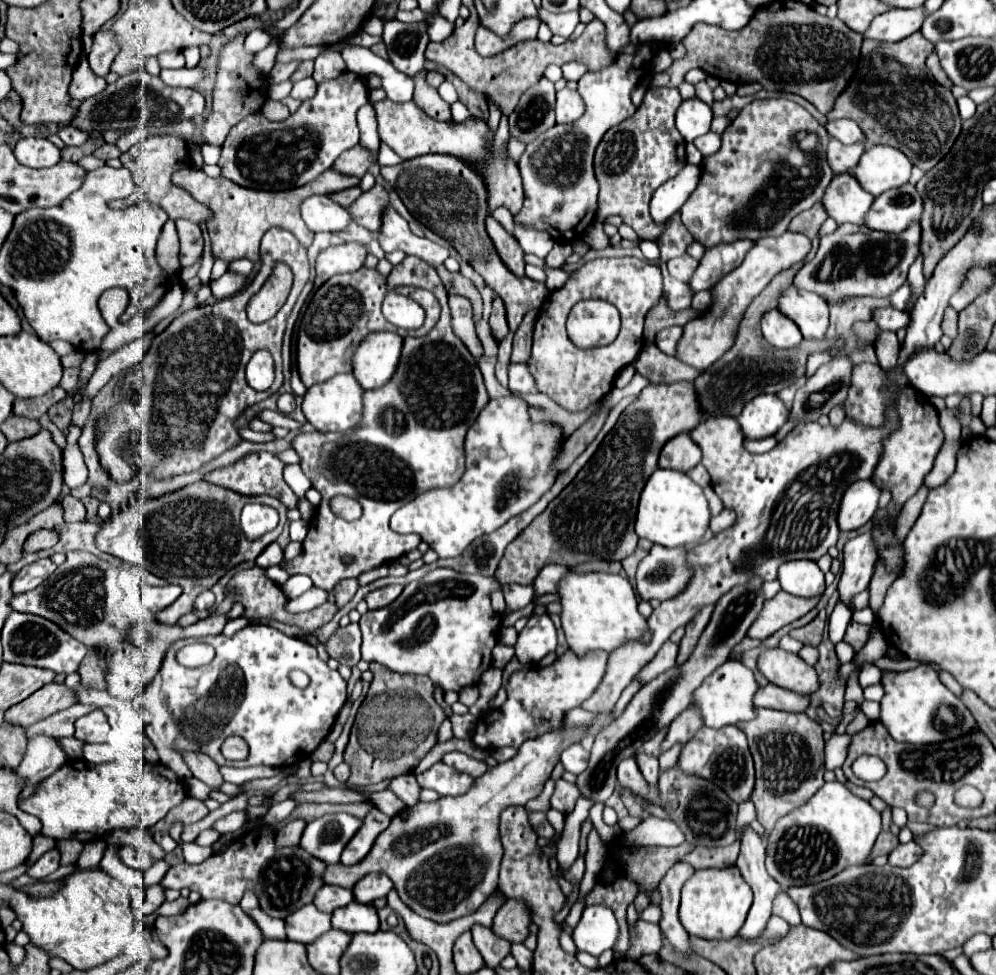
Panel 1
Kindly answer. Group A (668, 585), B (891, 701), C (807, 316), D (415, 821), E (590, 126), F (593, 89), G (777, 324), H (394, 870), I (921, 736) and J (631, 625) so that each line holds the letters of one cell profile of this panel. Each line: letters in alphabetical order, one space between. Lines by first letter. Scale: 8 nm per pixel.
A
B I
C
D H
E F
G
J

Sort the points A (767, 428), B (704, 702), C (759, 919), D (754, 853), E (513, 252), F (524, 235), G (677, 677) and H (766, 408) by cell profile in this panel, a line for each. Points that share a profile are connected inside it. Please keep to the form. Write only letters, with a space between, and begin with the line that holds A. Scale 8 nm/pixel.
A H
B
C D
E
F
G

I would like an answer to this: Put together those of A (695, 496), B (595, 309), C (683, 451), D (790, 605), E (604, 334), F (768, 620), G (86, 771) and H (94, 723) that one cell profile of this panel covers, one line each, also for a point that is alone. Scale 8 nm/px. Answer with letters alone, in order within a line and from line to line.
A
B E
C
D F
G
H

